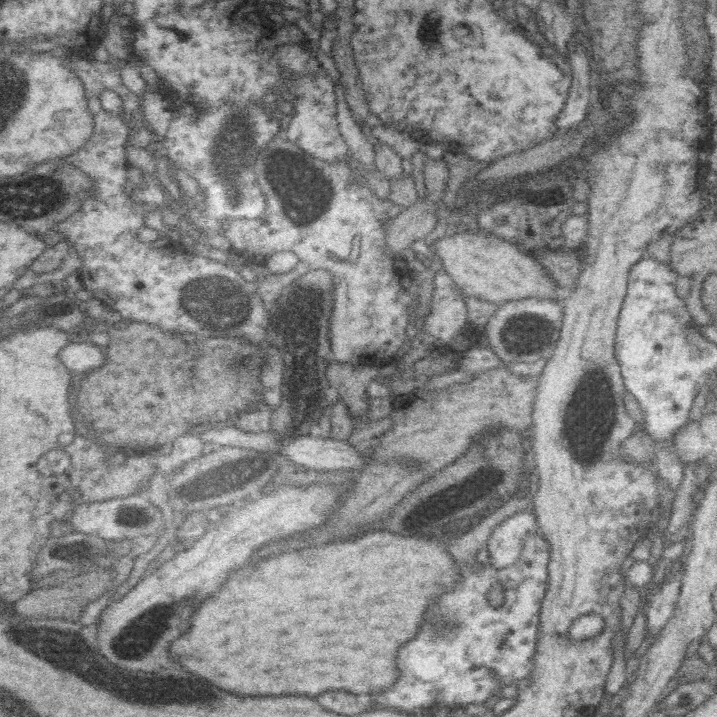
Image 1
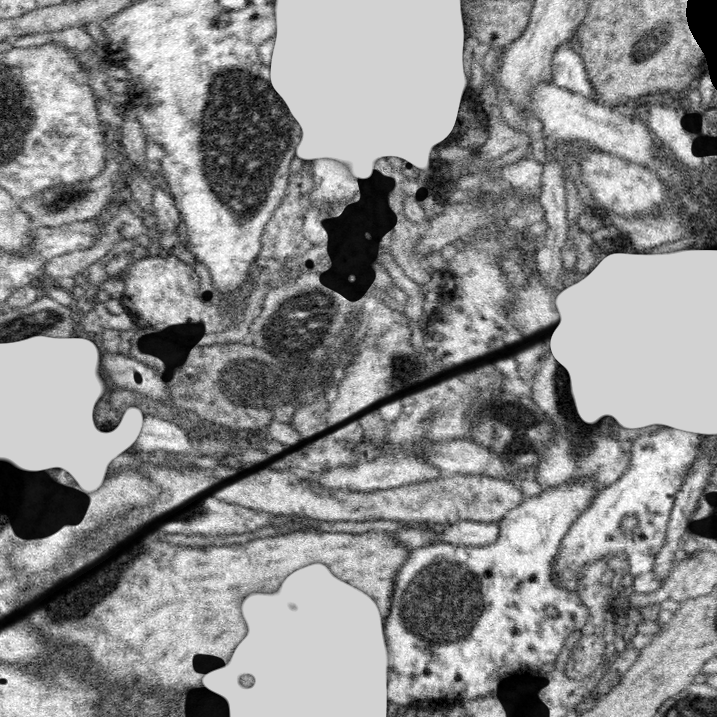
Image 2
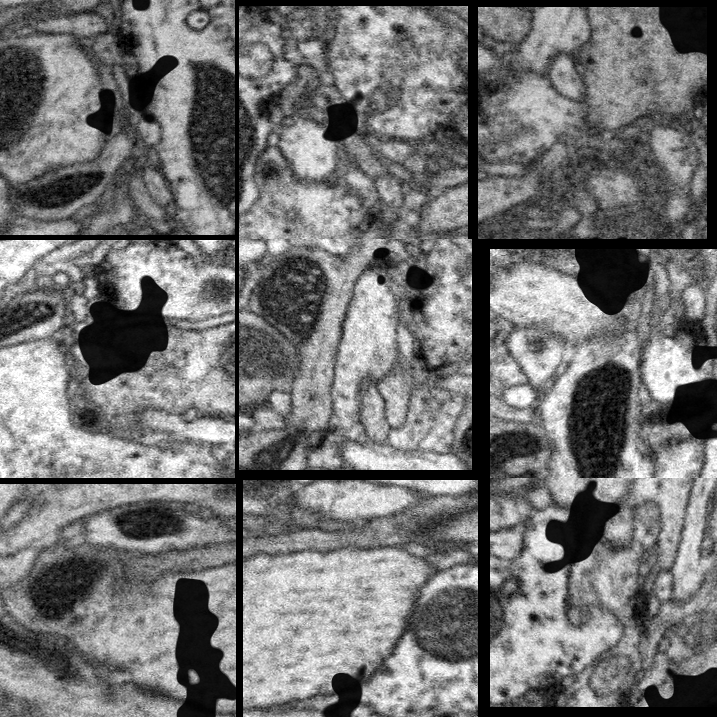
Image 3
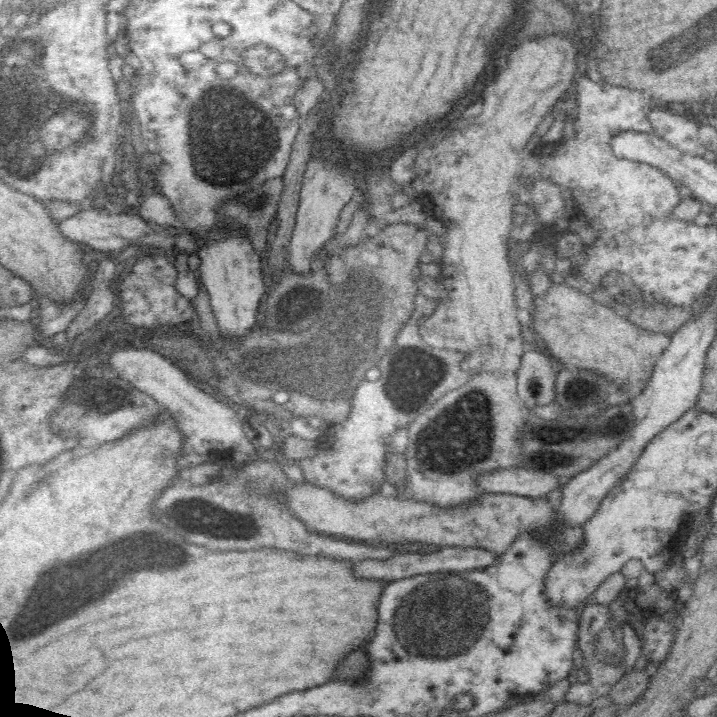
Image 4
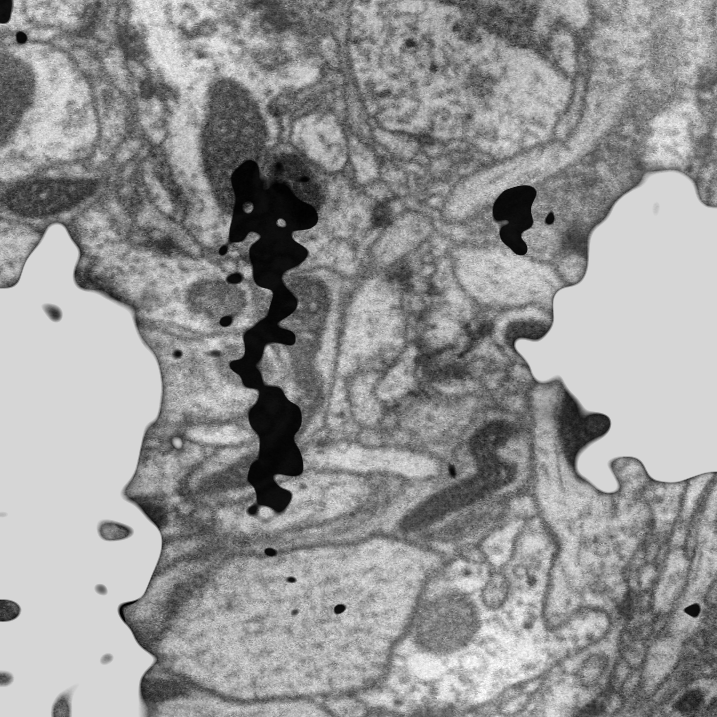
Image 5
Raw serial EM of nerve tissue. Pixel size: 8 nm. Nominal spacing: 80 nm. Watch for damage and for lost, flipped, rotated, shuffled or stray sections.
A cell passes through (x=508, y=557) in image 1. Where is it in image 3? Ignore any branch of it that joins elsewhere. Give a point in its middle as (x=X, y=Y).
(x=506, y=545)

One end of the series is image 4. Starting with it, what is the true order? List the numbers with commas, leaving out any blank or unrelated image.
4, 2, 3, 5, 1

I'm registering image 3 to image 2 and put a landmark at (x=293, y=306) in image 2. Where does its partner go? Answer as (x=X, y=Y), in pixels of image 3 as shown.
(x=283, y=272)

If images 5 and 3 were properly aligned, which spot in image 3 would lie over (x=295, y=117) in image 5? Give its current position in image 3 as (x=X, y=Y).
(x=278, y=117)

